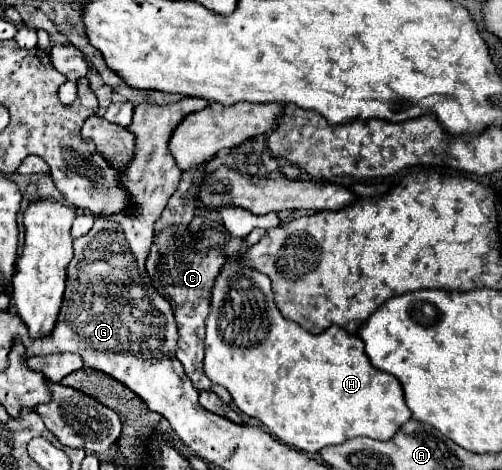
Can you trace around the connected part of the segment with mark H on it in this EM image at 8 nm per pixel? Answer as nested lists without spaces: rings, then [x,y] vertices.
[[[235,260],[223,266],[213,290],[205,336],[205,374],[213,384],[221,384],[229,390],[241,412],[261,420],[281,442],[309,454],[359,436],[391,440],[395,432],[411,420],[401,382],[393,374],[377,370],[371,364],[359,336],[349,334],[341,326],[331,326],[317,336],[299,328],[277,310],[271,294],[271,280],[257,270],[243,268]]]

